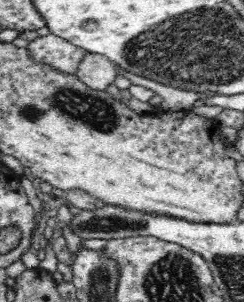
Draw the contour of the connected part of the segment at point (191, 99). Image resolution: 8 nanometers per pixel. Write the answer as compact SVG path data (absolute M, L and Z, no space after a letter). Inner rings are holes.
M116 65L118 73L123 74L125 77L130 79L133 84L142 85L144 88L153 90L156 95L162 96L163 102L160 104L160 108L170 111L182 111L188 110L190 106L194 105L194 102L204 96L204 93L194 93L188 92L186 90L175 89L164 84L158 84L149 78L136 76L127 70L118 68Z

